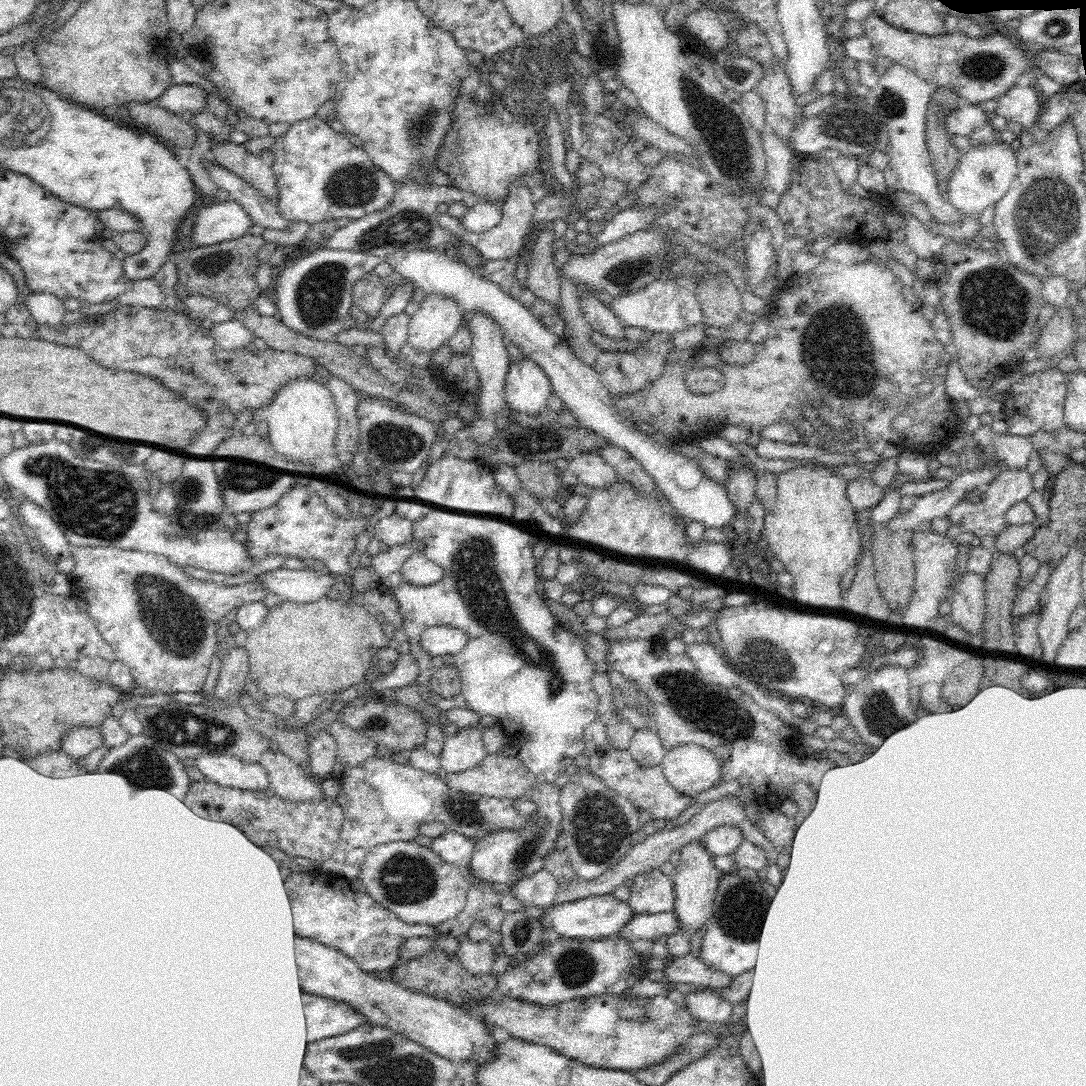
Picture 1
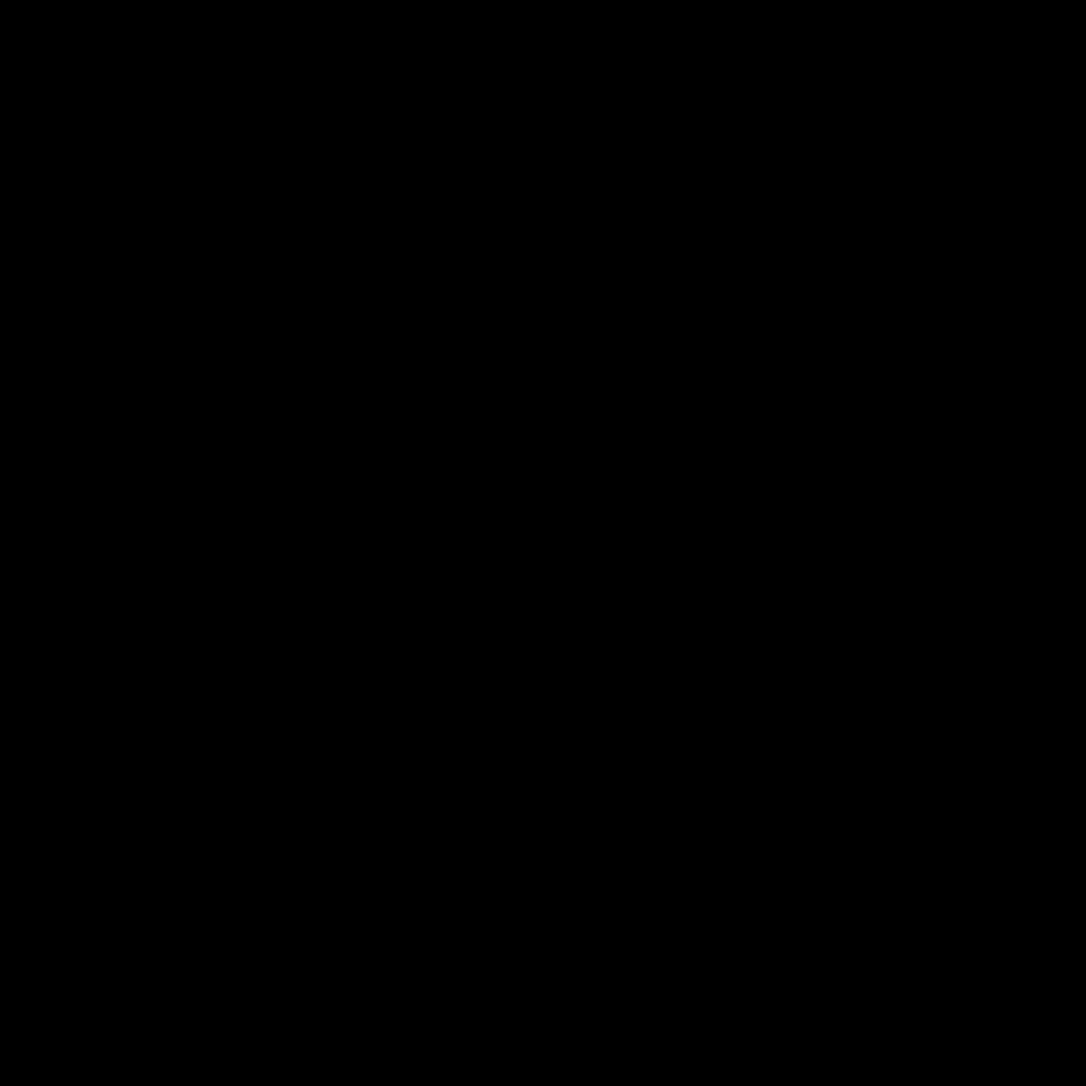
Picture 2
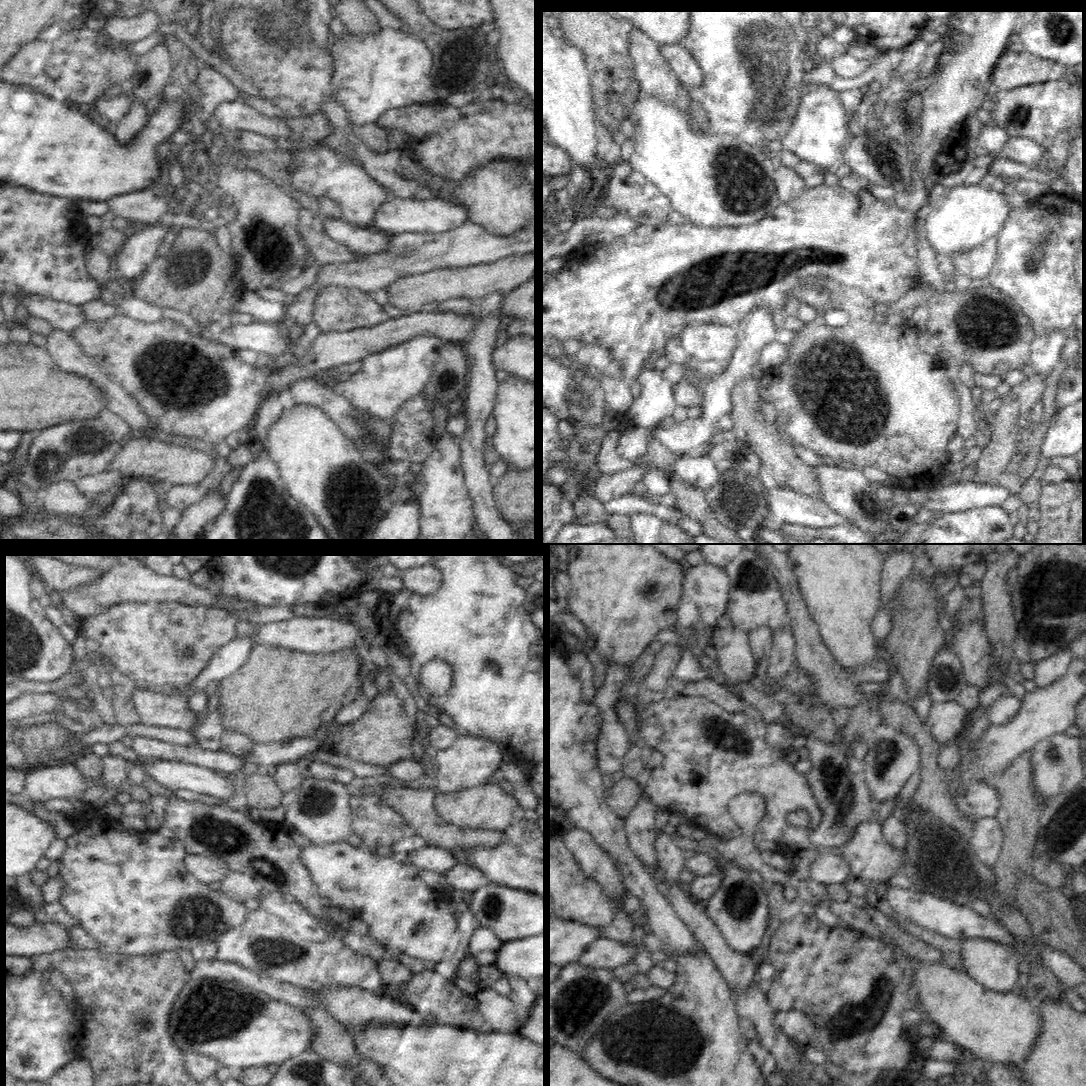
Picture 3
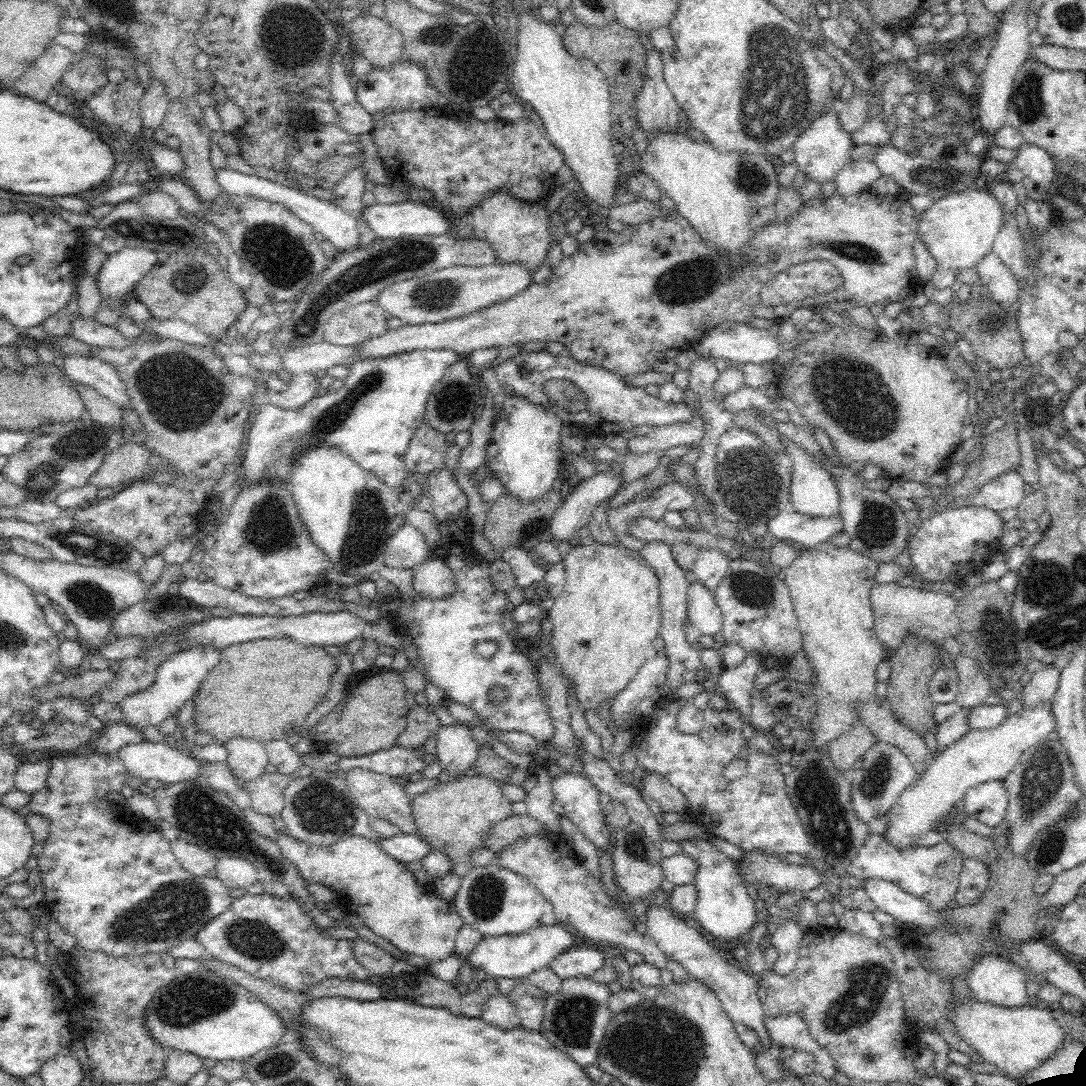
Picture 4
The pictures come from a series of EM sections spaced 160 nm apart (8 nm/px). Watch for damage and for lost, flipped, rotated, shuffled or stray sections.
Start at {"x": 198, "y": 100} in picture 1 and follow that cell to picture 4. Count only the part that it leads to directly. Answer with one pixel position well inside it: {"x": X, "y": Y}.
{"x": 20, "y": 147}

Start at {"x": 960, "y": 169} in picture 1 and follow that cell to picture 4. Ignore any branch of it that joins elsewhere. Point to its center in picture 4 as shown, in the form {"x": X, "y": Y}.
{"x": 960, "y": 230}

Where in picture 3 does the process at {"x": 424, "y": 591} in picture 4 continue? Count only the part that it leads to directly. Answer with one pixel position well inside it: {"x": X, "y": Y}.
{"x": 426, "y": 580}

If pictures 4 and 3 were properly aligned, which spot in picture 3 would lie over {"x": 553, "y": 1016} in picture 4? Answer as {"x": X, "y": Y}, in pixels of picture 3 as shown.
{"x": 559, "y": 1017}

